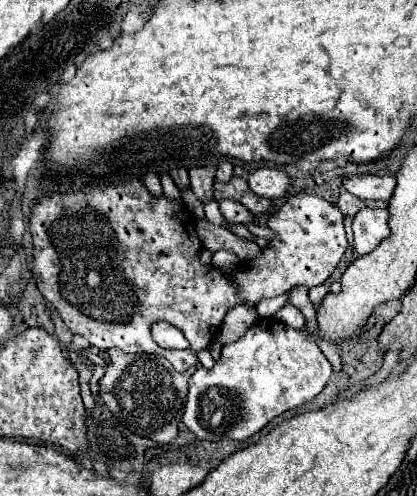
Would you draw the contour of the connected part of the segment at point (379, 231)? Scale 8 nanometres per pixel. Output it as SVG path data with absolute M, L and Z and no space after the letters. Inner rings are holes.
M363 209L353 219L353 257L371 253L389 235L387 209Z

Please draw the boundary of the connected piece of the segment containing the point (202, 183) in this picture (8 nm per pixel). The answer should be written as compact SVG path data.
M193 167L189 171L191 189L201 203L213 199L213 181L215 181L215 167Z

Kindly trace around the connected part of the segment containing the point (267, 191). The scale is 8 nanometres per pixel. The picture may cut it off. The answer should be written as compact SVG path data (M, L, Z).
M263 167L263 169L253 171L249 175L247 183L255 191L255 195L267 197L267 199L279 199L279 197L285 197L287 187L289 187L291 181L289 181L285 171Z

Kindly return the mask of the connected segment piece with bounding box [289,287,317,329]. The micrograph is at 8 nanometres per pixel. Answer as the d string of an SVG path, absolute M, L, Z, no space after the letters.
M293 287L291 293L289 293L289 303L295 305L305 315L307 327L313 327L313 329L317 327L315 325L315 307L307 297L307 287Z

